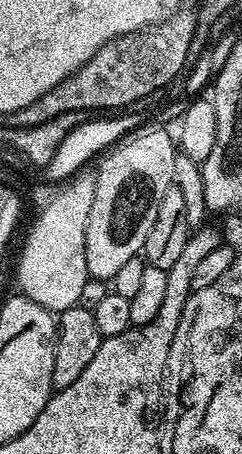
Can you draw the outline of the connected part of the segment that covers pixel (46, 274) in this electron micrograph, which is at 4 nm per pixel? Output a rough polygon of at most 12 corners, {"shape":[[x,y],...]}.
{"shape":[[92,174],[73,175],[25,235],[17,283],[43,309],[78,306],[91,278]]}

